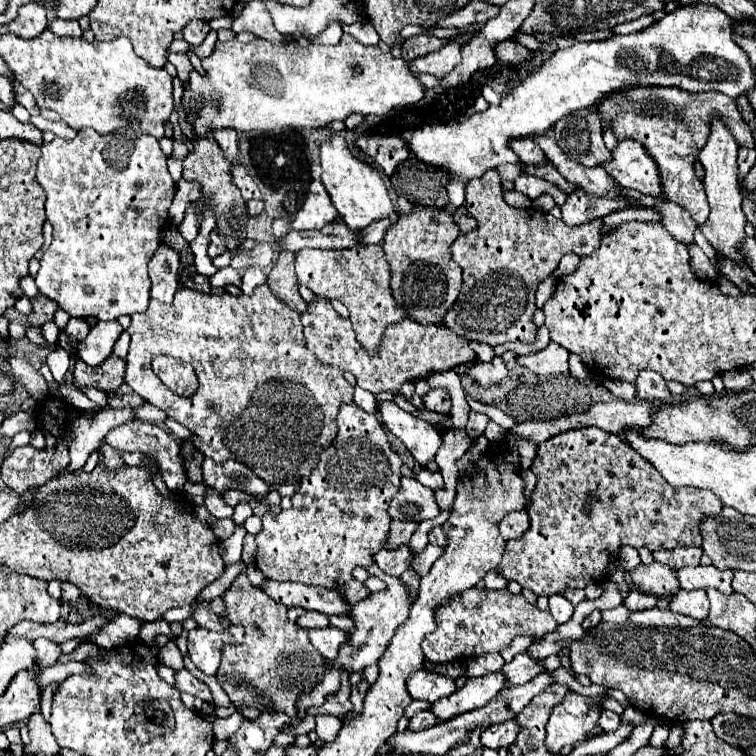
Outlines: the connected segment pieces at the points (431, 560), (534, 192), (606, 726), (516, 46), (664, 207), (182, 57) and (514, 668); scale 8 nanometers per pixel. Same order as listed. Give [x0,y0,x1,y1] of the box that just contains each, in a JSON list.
[[411,544,443,576],[515,174,567,206],[599,710,621,732],[497,40,531,66],[657,202,697,244],[169,54,193,88],[503,652,547,688]]

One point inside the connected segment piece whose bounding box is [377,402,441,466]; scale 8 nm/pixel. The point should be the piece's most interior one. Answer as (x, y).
(421, 439)

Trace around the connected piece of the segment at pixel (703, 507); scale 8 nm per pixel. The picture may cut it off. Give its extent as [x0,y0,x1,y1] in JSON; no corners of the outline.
[499,428,723,596]

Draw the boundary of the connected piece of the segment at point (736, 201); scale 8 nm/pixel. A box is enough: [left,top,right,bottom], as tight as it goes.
[699,116,747,262]

